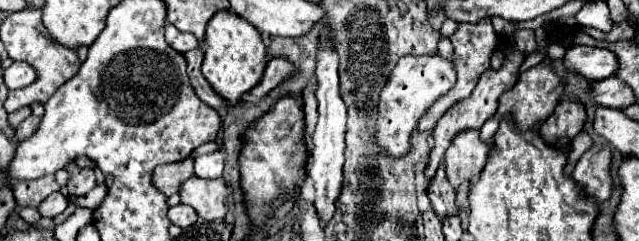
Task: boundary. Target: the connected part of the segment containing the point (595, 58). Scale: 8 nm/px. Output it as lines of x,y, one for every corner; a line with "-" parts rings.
572,46
564,56
564,66
588,80
608,78
618,70
616,56
610,50
590,46

